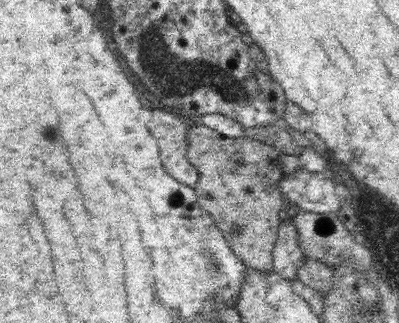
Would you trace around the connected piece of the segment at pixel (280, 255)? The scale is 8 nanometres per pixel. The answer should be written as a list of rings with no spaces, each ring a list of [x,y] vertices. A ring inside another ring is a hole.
[[[292,217],[281,222],[278,233],[278,241],[272,250],[273,272],[284,280],[296,280],[298,266],[302,264],[305,254],[299,247],[298,233]]]

